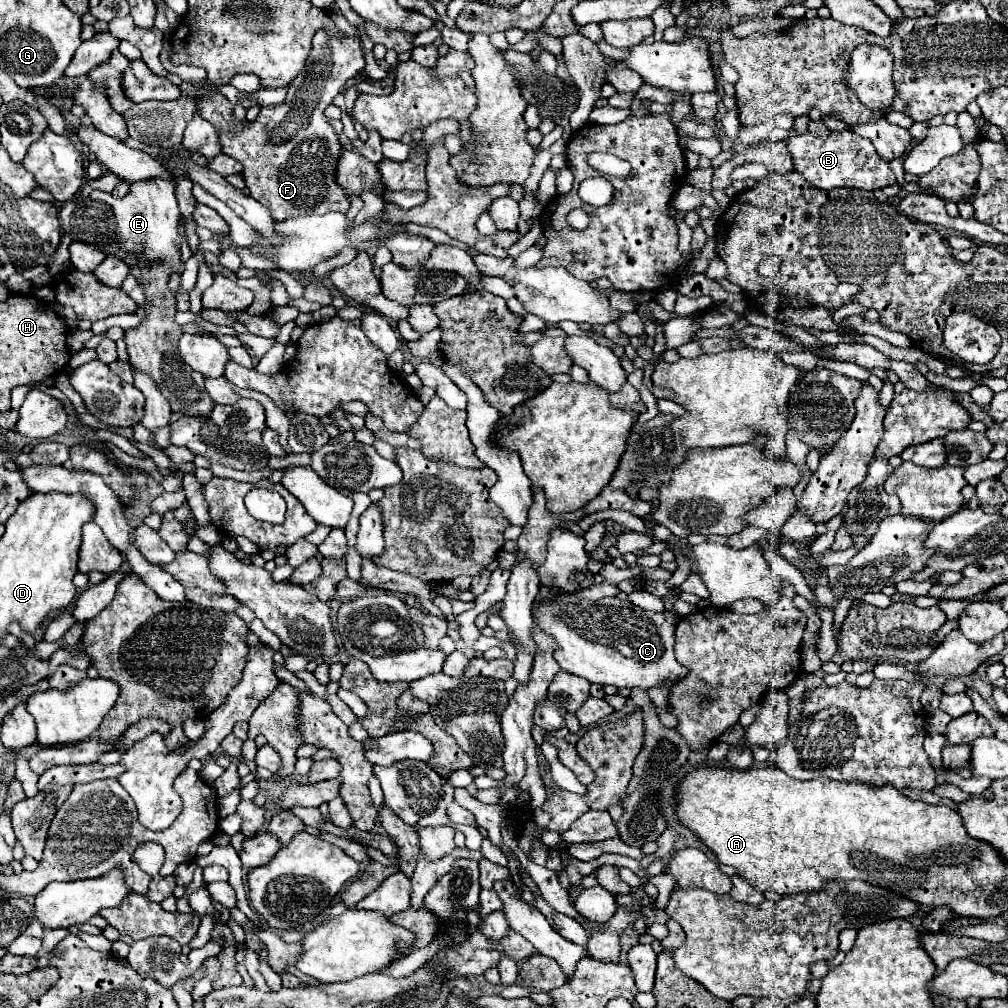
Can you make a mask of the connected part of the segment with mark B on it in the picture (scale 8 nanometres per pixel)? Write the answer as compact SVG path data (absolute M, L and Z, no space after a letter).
M851 131L833 133L829 137L815 137L811 133L805 133L783 139L781 143L789 149L795 171L801 173L801 177L805 177L805 181L809 181L817 189L831 191L837 187L851 187L851 189L875 191L897 183L893 171L889 169L889 163L875 153L869 139L857 137Z

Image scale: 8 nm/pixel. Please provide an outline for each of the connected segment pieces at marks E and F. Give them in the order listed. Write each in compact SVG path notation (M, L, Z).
M163 179L133 183L125 197L113 197L111 193L103 193L103 191L91 191L89 195L77 193L59 211L63 231L69 233L73 241L85 241L89 245L97 245L107 257L115 255L117 259L125 261L129 267L133 267L137 263L139 265L167 263L171 267L171 273L177 273L181 267L181 253L179 253L181 237L177 231L179 215L181 213L179 213L179 205L175 199L175 185L169 181L163 181Z
M317 31L313 37L313 49L307 57L305 69L289 83L287 97L281 105L269 105L261 107L261 113L255 121L247 123L241 129L231 129L227 133L219 131L219 143L225 155L237 159L243 165L243 179L247 189L251 191L249 195L259 201L263 207L271 211L271 217L277 221L291 219L291 217L301 217L309 213L325 215L329 211L349 211L349 199L341 185L337 183L337 161L341 157L341 141L335 129L331 127L329 119L325 117L325 109L333 105L333 99L341 93L345 83L355 77L355 73L363 71L365 59L361 53L361 43L359 43L359 33L357 35L343 35L335 37L333 33L327 31Z

